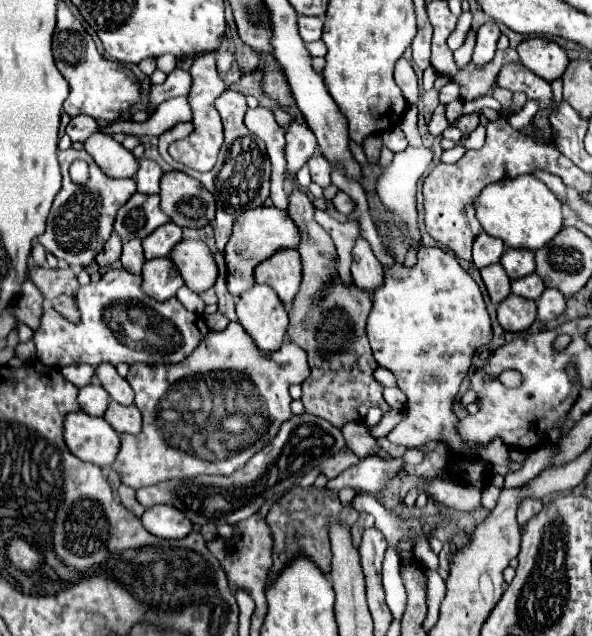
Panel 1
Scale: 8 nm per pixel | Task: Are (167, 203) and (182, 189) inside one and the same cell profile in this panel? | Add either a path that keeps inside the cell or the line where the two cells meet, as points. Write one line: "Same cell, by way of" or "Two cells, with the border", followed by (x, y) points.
Same cell, by way of (174, 198)

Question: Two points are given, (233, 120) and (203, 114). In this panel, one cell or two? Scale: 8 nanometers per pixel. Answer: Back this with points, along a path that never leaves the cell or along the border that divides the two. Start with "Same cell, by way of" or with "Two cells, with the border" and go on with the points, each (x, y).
Two cells, with the border (209, 171), (215, 166), (215, 161), (217, 161), (219, 156), (219, 149), (223, 144), (223, 124), (218, 111), (215, 111), (214, 100), (227, 89)

